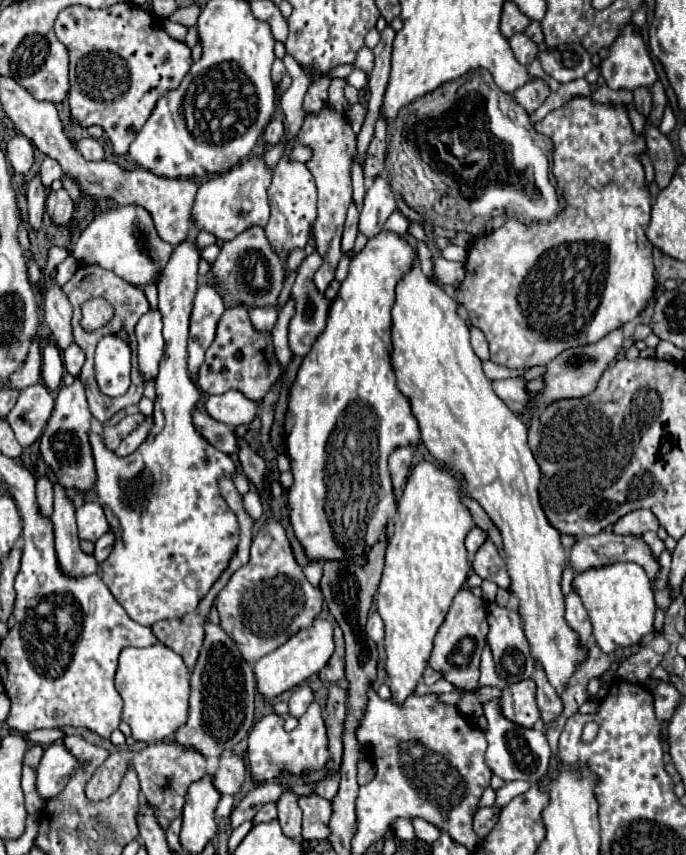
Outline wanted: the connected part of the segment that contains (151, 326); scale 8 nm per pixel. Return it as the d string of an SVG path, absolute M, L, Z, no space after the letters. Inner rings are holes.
M150 310L148 316L140 318L140 332L136 336L138 340L138 366L144 374L144 380L156 378L158 364L164 352L164 340L162 340L162 316L158 310Z

